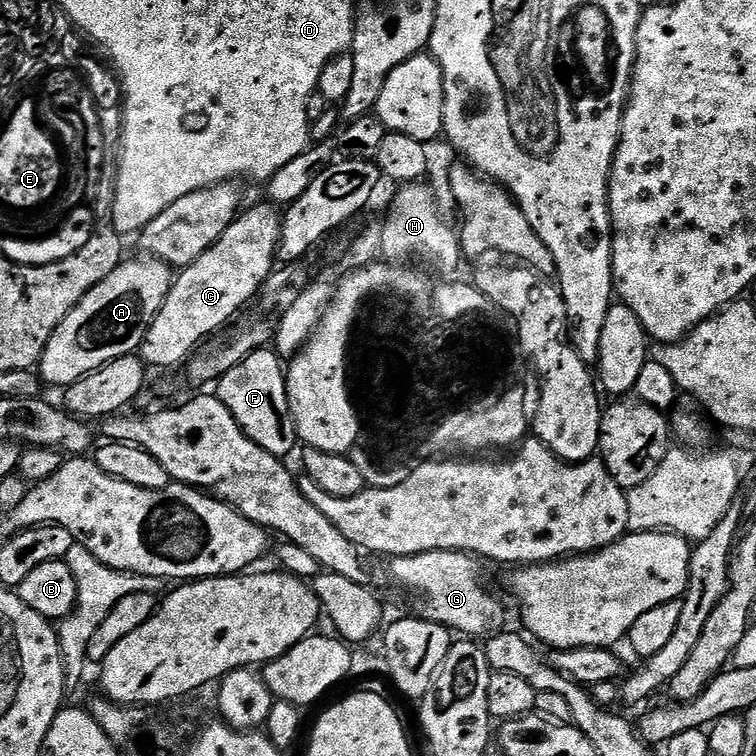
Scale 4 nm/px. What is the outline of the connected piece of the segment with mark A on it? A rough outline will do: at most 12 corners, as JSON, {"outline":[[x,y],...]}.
{"outline":[[125,259],[54,330],[38,365],[63,390],[133,355],[173,269]]}

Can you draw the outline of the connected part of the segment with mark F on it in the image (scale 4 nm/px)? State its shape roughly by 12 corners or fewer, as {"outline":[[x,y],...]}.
{"outline":[[271,347],[218,381],[218,397],[271,456],[298,445],[285,365]]}

